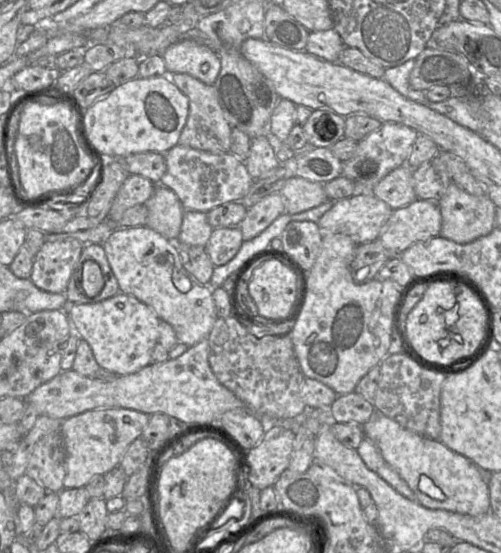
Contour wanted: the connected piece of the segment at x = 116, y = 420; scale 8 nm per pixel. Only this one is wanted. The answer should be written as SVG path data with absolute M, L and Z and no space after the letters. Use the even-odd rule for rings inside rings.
M126 408L94 409L62 421L60 431L66 450L64 488L85 487L96 475L105 475L119 463L129 445L146 428L150 415Z

